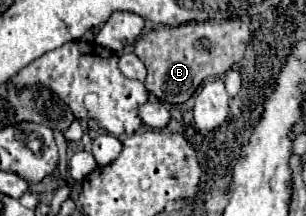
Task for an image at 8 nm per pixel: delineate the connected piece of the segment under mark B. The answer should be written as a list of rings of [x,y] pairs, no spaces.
[[[224,21],[224,23],[184,23],[178,27],[160,25],[144,33],[136,45],[134,53],[148,69],[144,81],[148,93],[158,97],[164,103],[184,103],[188,101],[200,83],[212,75],[224,75],[234,63],[244,55],[244,49],[250,41],[250,29],[242,21]]]

